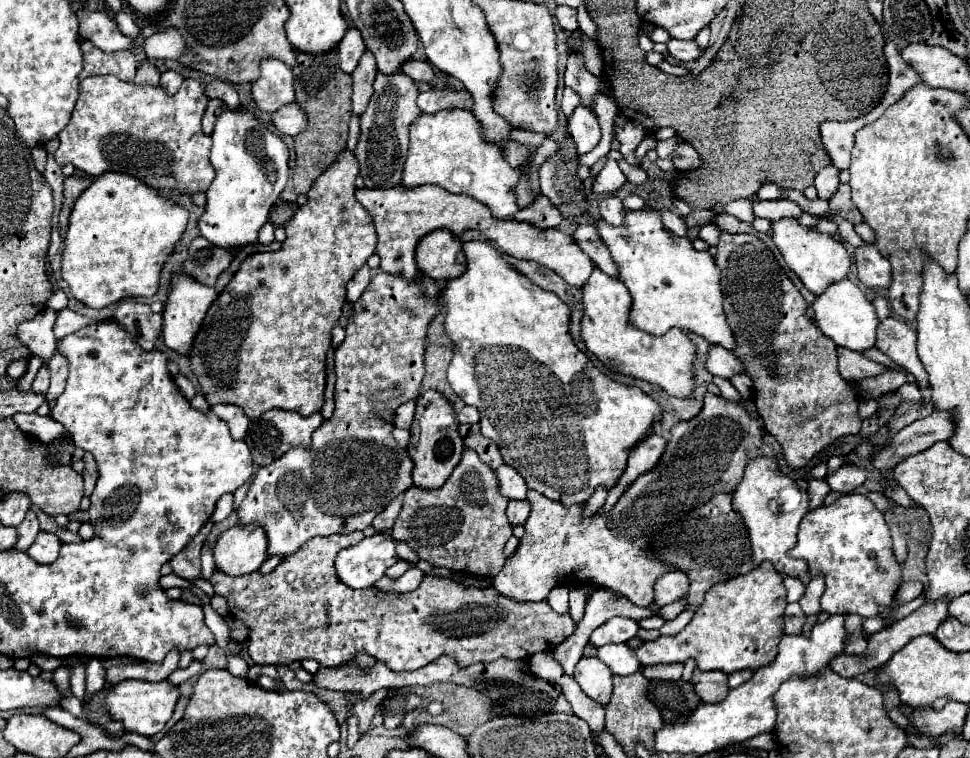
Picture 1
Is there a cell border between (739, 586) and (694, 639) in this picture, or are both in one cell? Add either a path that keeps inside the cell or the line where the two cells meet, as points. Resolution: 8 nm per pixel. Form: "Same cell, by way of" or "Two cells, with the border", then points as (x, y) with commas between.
Same cell, by way of (747, 586), (737, 609)

